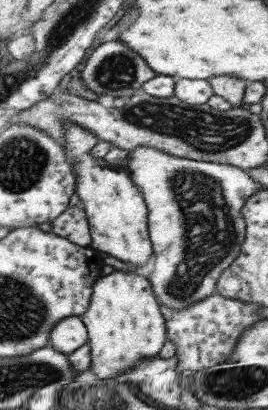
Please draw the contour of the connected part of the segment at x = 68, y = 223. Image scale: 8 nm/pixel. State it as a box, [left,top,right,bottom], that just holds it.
[49,204,90,247]

